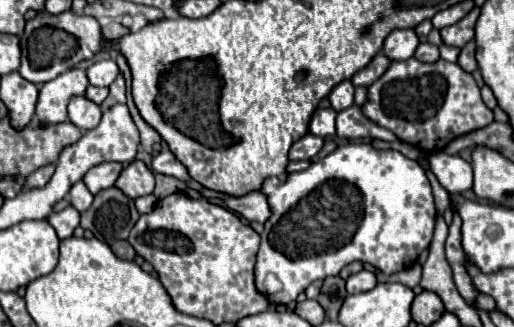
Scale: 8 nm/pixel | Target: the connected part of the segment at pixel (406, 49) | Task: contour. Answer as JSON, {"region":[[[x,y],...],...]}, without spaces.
{"region":[[[396,29],[386,37],[382,51],[392,61],[402,61],[402,59],[410,59],[418,45],[420,39],[414,29]]]}

